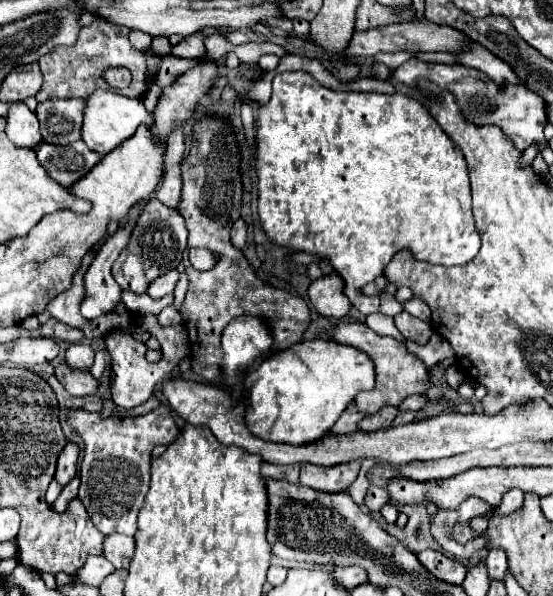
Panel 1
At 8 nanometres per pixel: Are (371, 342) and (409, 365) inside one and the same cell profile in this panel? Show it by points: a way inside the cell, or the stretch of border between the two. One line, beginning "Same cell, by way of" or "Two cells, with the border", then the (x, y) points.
Same cell, by way of (393, 350)

